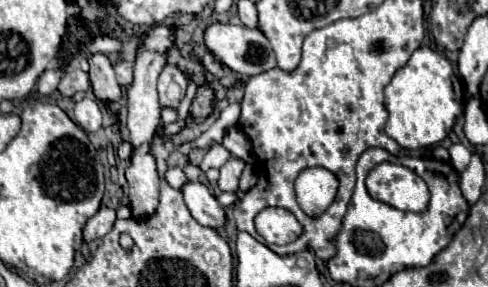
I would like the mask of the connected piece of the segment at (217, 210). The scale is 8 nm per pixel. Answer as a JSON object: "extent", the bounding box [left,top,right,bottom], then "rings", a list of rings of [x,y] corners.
{"extent":[182,181,226,229],"rings":[[[188,181],[182,187],[182,193],[184,193],[184,201],[186,201],[188,211],[192,213],[192,217],[200,225],[210,227],[210,229],[220,229],[226,225],[224,209],[216,201],[216,197],[208,191],[208,187]]]}

